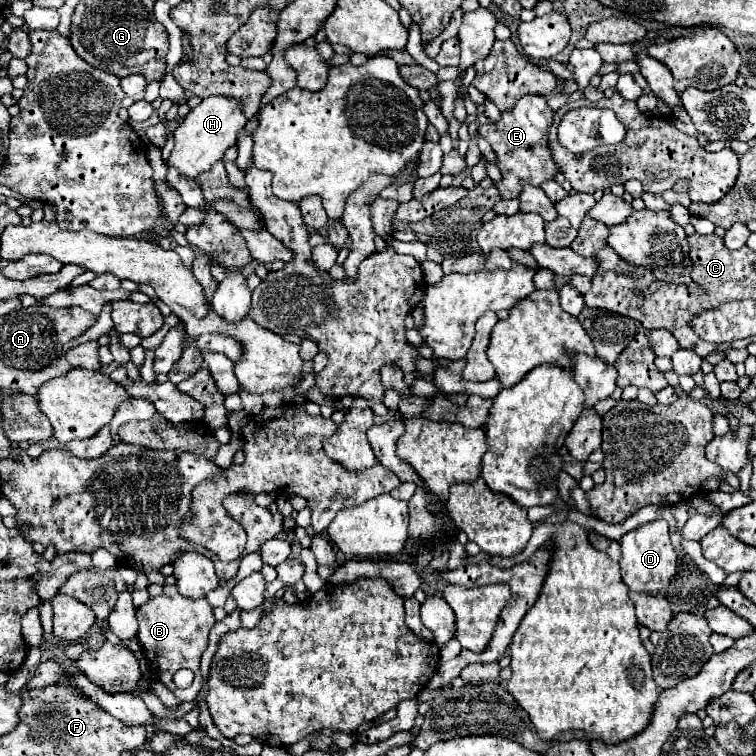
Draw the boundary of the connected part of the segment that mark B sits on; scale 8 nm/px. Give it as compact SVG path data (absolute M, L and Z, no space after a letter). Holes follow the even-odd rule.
M164 586L164 592L160 596L150 598L150 602L146 602L144 606L138 608L136 612L138 618L138 642L148 658L150 664L150 676L158 682L162 682L168 690L174 692L174 696L180 702L186 700L194 700L198 696L198 692L202 690L202 672L200 672L200 656L208 646L208 634L210 628L214 626L214 614L212 614L212 606L208 604L206 598L184 598L178 594L176 586ZM180 668L188 668L194 672L194 682L192 686L180 690L176 688L172 676L180 670Z

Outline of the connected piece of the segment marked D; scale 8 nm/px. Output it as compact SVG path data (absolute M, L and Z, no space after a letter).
M654 520L648 522L636 530L630 530L620 538L620 550L622 550L622 580L624 584L634 590L634 592L648 592L656 594L660 592L670 578L676 574L676 564L678 556L670 544L670 534L668 534L668 522L666 520Z

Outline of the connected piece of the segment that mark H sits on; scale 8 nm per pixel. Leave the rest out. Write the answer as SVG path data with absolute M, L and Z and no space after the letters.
M220 96L204 98L196 108L188 112L188 116L174 132L174 150L168 158L168 164L180 168L180 172L184 172L188 178L196 178L196 174L212 168L212 164L218 162L230 146L236 144L236 136L246 126L246 122L248 118L242 112L240 100Z

